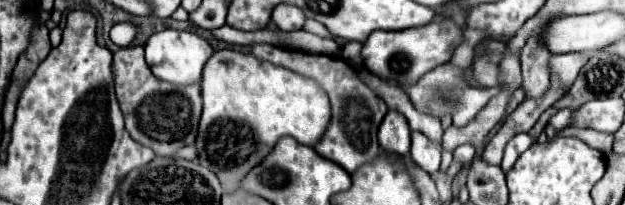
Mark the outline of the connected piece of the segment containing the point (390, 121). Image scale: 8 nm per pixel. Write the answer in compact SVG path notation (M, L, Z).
M389 110L379 128L379 146L387 152L407 156L411 146L411 130L401 112Z

